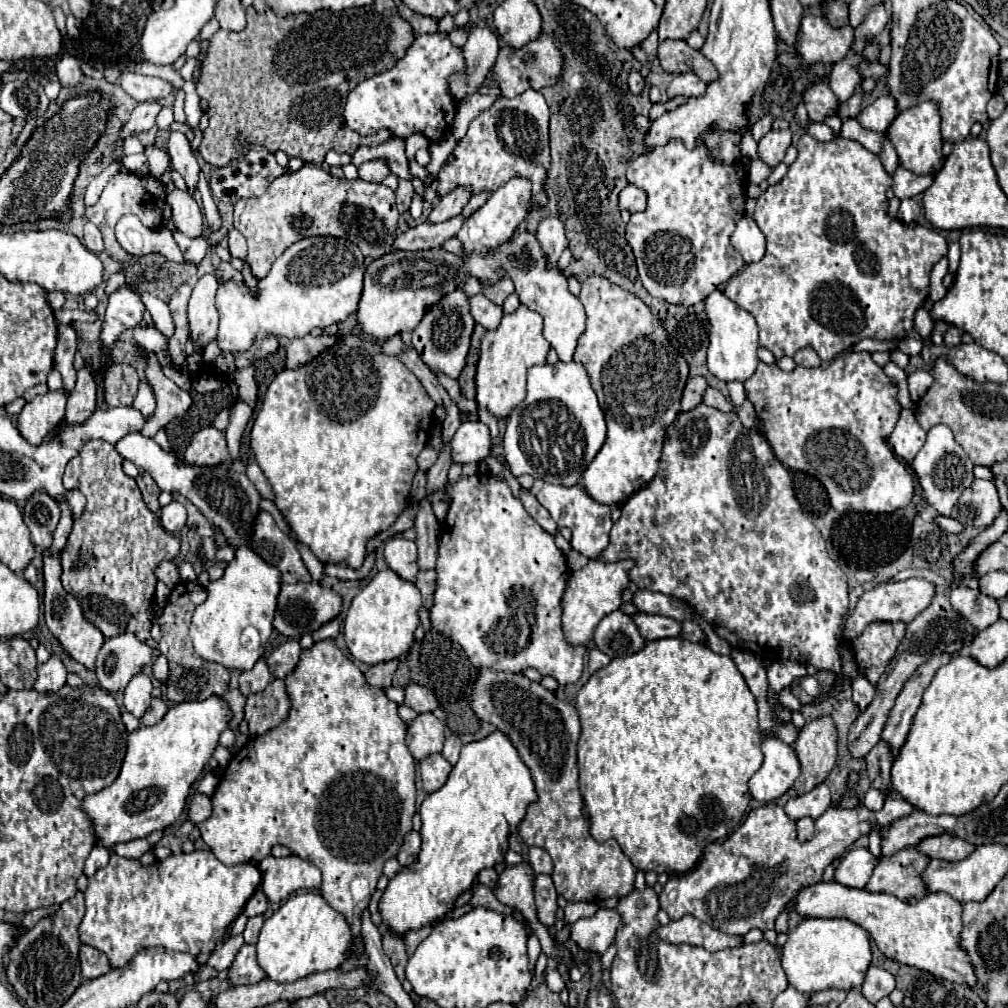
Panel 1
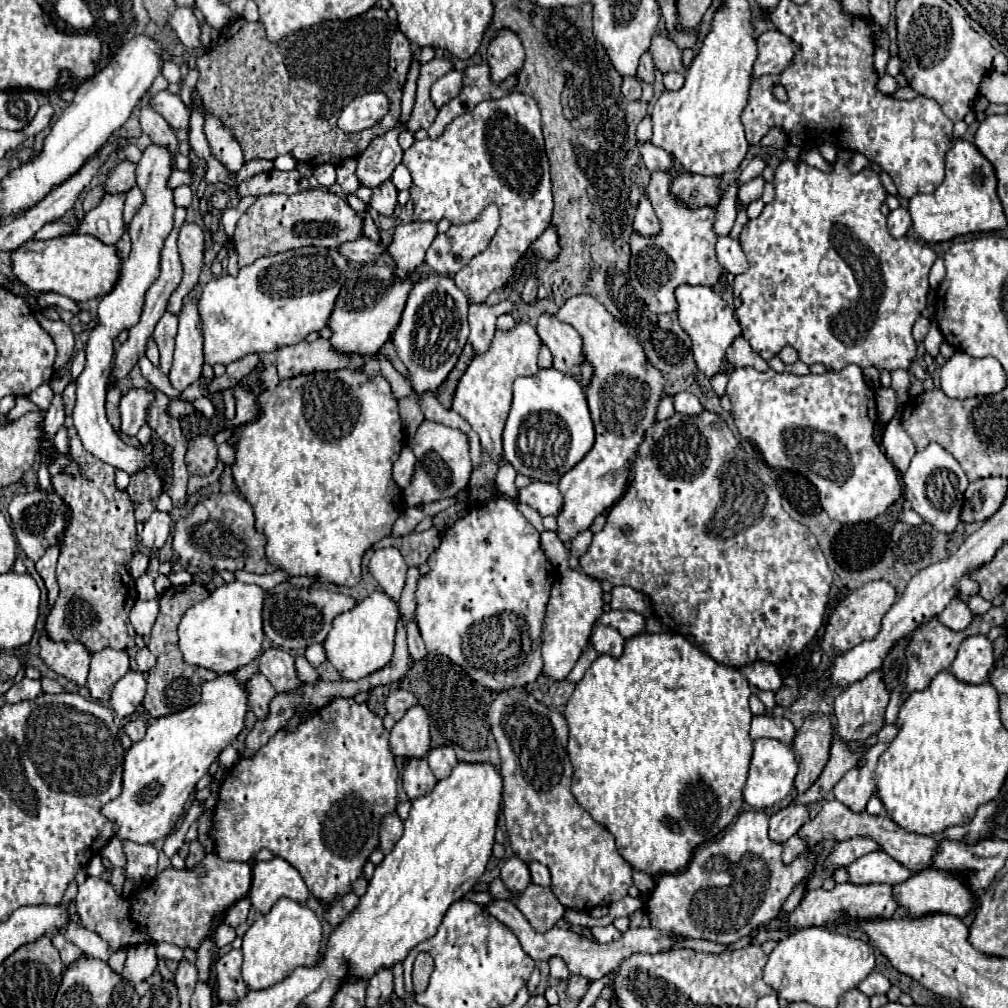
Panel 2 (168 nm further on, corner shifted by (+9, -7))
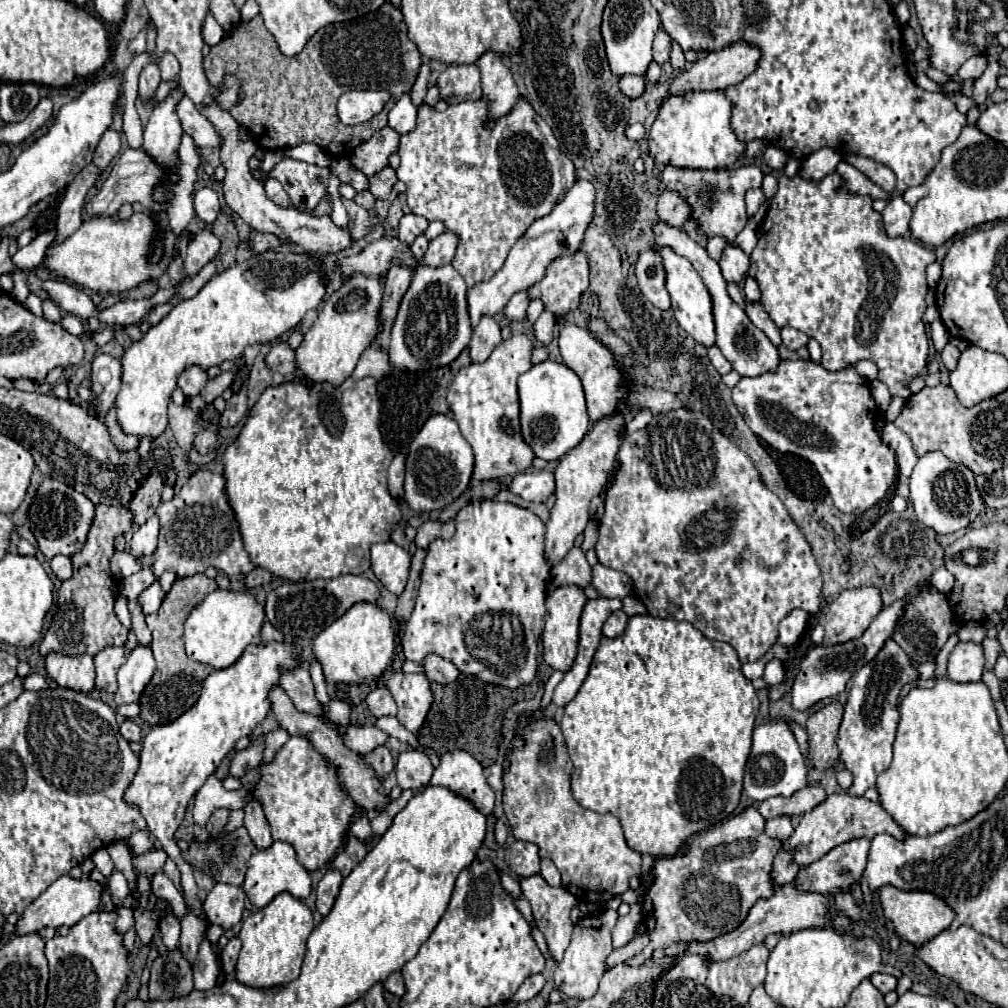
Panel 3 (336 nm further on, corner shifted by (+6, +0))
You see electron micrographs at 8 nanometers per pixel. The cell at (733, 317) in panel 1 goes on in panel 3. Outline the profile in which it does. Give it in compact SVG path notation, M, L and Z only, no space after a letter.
M659 246L657 252L661 254L663 268L667 274L665 284L667 284L669 296L671 296L671 308L675 312L675 320L699 344L703 344L707 348L713 346L715 344L715 322L713 322L713 310L711 310L711 296L709 296L709 290L705 288L701 276L697 274L697 270L693 268L693 264L687 258L675 254L669 246Z

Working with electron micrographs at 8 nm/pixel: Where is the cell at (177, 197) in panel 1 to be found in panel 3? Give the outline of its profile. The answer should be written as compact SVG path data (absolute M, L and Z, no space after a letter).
M209 228L197 230L195 238L189 242L187 252L185 252L185 272L189 276L195 276L205 264L209 264L221 248L221 240L213 236Z

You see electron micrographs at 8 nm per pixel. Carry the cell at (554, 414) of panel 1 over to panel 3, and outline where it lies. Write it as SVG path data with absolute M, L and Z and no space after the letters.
M539 362L519 376L519 402L521 402L521 432L525 442L539 458L549 462L563 458L587 434L589 416L583 396L583 386L577 374L559 362Z

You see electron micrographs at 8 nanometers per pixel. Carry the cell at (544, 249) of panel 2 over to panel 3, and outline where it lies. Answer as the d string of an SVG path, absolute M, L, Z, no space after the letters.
M577 180L551 214L535 220L527 228L523 238L519 238L519 242L511 248L503 268L489 282L479 282L479 284L467 288L467 310L469 310L471 328L475 328L479 324L481 316L499 314L515 292L527 290L529 286L539 282L539 278L543 278L543 270L547 270L547 262L551 262L551 258L559 258L559 254L571 254L571 250L579 250L579 246L583 242L583 234L595 214L593 202L595 202L595 186L589 180Z

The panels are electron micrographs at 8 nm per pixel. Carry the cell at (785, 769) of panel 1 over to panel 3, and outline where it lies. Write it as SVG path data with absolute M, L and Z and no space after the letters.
M771 720L755 726L753 748L751 748L747 768L745 768L745 778L743 778L743 792L751 800L767 800L771 796L789 798L807 786L807 772L809 772L809 766L787 722Z

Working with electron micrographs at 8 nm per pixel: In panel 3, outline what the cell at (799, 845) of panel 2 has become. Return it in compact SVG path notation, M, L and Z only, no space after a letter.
M779 850L775 860L773 860L773 868L771 868L771 880L773 880L775 888L793 882L797 872L799 872L799 866L791 858L791 854L787 850Z

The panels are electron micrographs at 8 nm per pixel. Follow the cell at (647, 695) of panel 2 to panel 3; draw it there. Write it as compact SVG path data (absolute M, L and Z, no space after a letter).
M651 614L631 616L625 632L617 638L601 638L599 648L593 656L591 668L587 678L583 680L579 692L575 698L565 706L565 714L561 720L561 730L565 736L565 746L573 762L573 774L571 774L571 790L573 798L593 812L611 812L619 818L621 828L625 832L627 846L633 848L639 854L651 854L653 858L663 858L677 854L681 844L691 836L693 832L707 830L725 818L737 808L741 792L743 792L743 768L751 750L751 732L755 726L759 710L759 698L755 694L753 684L743 676L741 662L737 658L737 652L731 644L709 640L703 636L701 630L697 630L691 622L679 622L673 616L661 620Z

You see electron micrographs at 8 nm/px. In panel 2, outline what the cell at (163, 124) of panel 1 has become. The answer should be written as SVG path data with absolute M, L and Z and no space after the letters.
M174 169L168 180L168 186L172 189L179 187L180 185L191 185L193 183L192 175L187 171L180 171Z

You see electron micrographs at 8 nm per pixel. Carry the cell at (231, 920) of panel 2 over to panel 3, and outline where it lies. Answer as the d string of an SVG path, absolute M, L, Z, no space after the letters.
M217 882L215 888L209 892L209 896L205 898L203 910L211 924L217 924L227 930L237 922L241 922L243 904L245 904L243 888Z

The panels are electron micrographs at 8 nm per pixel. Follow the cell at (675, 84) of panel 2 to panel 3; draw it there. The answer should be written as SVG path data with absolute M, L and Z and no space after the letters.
M671 42L671 64L673 64L675 70L685 68L685 56L683 56L683 50L677 42Z

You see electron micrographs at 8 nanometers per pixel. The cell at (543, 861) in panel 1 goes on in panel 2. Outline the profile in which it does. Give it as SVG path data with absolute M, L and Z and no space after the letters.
M530 861L530 875L532 875L532 883L542 885L542 887L550 887L550 871L546 865L538 863L538 861Z

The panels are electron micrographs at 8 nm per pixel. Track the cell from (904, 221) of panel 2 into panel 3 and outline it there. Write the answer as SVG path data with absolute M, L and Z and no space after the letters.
M897 196L897 198L891 198L887 202L885 210L881 212L881 218L883 218L883 230L889 238L905 236L909 232L911 208L901 196Z

